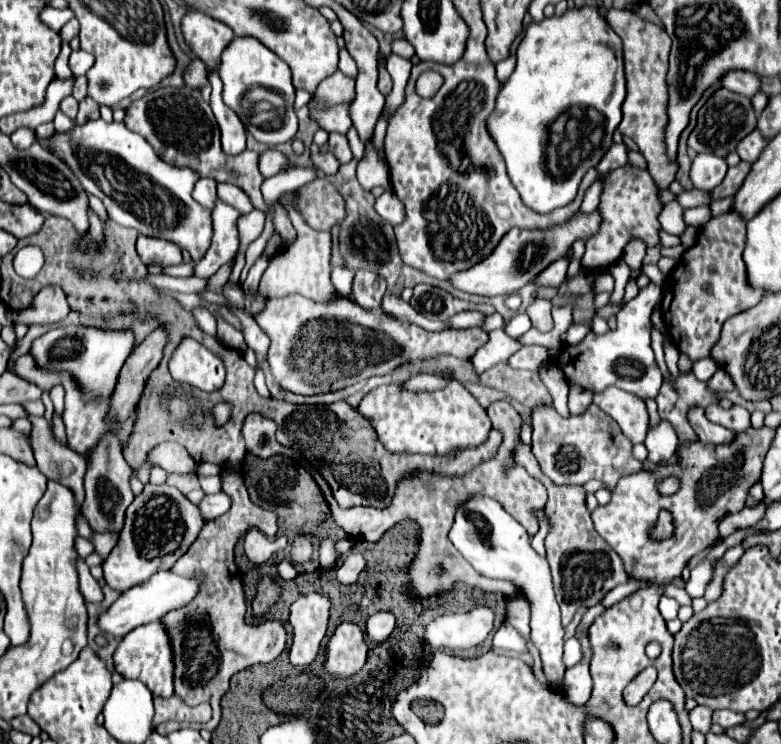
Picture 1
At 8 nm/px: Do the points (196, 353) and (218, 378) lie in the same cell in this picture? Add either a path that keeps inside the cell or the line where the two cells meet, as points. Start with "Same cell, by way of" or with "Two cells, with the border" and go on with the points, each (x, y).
Same cell, by way of (200, 367), (217, 378)

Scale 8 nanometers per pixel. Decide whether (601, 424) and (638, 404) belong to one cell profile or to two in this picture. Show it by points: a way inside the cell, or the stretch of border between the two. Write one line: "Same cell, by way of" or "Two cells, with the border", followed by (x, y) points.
Two cells, with the border (597, 405), (606, 414), (609, 414), (609, 417), (612, 417), (613, 421), (617, 422), (617, 425), (620, 425), (621, 433), (625, 434)

